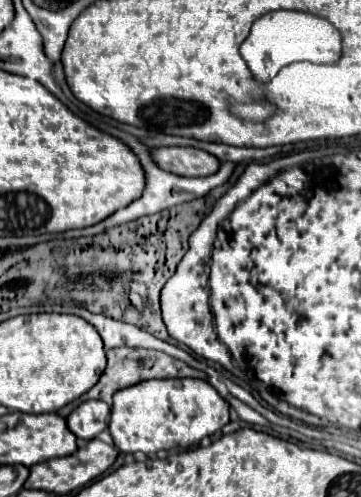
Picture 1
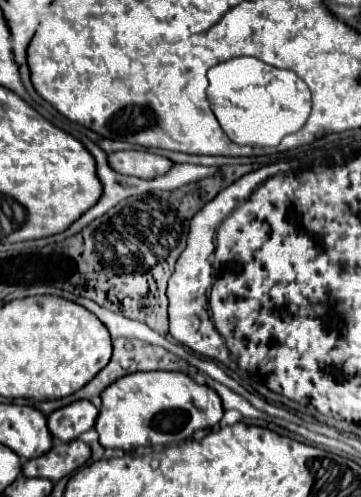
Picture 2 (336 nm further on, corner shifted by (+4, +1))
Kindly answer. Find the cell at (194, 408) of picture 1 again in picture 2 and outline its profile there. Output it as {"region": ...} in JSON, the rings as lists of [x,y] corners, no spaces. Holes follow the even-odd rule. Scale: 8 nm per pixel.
{"region":[[[183,372],[127,374],[101,392],[101,410],[95,422],[99,444],[131,452],[139,446],[169,446],[189,438],[195,430],[211,428],[223,418],[221,398],[205,384],[197,384]]]}

